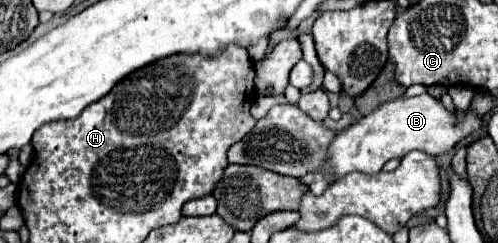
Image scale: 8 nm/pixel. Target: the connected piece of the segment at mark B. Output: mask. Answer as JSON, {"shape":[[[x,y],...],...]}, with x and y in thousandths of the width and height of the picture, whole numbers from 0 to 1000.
{"shape":[[[849,383],[837,399],[801,399],[793,416],[777,416],[761,432],[753,457],[745,457],[733,481],[721,481],[709,498],[697,531],[681,539],[673,572],[657,605],[657,638],[649,679],[604,728],[604,745],[620,770],[624,794],[645,802],[669,745],[681,728],[721,704],[733,720],[753,720],[769,695],[769,679],[797,646],[805,654],[829,613],[841,613],[861,638],[882,638],[890,621],[902,621],[914,605],[934,556],[962,531],[966,490],[950,457],[918,457],[902,465],[882,407],[869,407],[865,391]]]}

